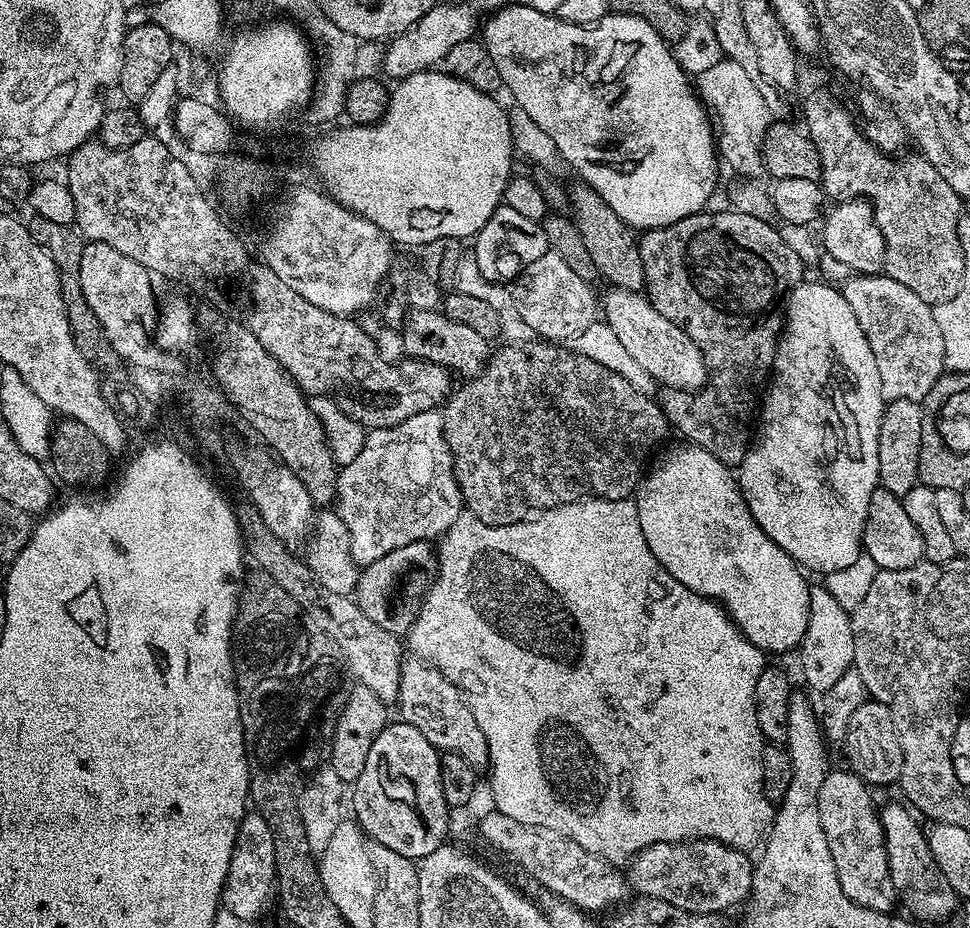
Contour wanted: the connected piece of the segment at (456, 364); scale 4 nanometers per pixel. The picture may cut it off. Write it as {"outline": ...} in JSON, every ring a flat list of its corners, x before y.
{"outline":[[414,308,403,317,402,324,404,351,411,359,437,364,453,374,461,372,464,378,479,376,490,359,490,342,482,338,482,334,470,330,470,326,454,322,449,316,445,316,443,311]]}

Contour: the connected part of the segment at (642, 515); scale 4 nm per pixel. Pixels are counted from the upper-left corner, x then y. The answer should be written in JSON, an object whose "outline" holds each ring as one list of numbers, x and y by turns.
{"outline":[[684,442,681,445,681,448,666,453,656,465,654,465,655,463,651,465,651,468,653,467,652,473,650,473,650,468,634,493,634,503,638,509,638,522,642,526,642,534,646,534,646,546,650,546,654,558,658,558,658,562,662,562,662,566,666,566,666,570,671,576,678,582,682,582,682,586,686,586,702,596,707,596,710,600,715,600,728,613,728,617,736,623,740,633,754,647,762,649,765,654,788,652,791,648,793,650,799,649,803,642,803,636,806,634,811,604,810,584,804,581,805,573,798,567,796,561,790,558,790,554,786,554,786,550,782,550,782,546,775,544,762,530,762,526,758,526,754,514,748,508,748,503,744,501,744,494,740,490,733,469,729,465,723,464,718,458,714,458,714,454,710,454,704,448,699,448,696,444]]}

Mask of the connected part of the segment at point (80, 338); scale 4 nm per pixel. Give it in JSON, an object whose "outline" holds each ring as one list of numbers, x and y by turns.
{"outline":[[33,215,31,219,32,221,27,221,26,224,28,232,49,252,56,263,64,294,64,305,66,306,68,321,71,324,72,337,78,346,78,350,82,350,82,354,88,360,93,361,97,369,121,367,122,361,119,354,112,349,110,338,106,336,106,330,102,330,98,318,94,316,94,310,90,310,90,305,82,294,80,275,82,274,82,250,85,241,79,231,75,227,50,222,38,215]]}

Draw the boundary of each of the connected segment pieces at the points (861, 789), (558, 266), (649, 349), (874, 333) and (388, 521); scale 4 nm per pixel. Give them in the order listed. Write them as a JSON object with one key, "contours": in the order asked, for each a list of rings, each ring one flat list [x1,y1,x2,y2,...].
{"contours":[[[851,770,829,771,822,790,818,790,818,818,822,818,822,830,834,858,834,870,838,870,838,882,842,882,842,894,858,902,858,906,892,910,897,907,898,897,894,878,890,876,878,804,872,801,872,792]],[[549,250,536,262,530,262,524,267,524,271,511,285,510,291,516,296,518,313,526,325,530,326,532,333,550,342,572,342,576,336,586,331,591,323,598,320,598,296,592,293,592,287,589,281,578,278,578,274,570,270,570,265,560,255]],[[613,286,607,290,609,292,602,296,603,319,618,334,619,341,647,374,652,375,664,388,695,393,705,387,708,367,704,364,704,356,700,353,700,347,684,333,680,325,658,314,647,295]],[[852,274,849,277,842,284,842,291,846,302,850,302,850,310,854,310,854,318,858,318,858,326,862,326,862,334,866,334,866,342,870,342,870,350,874,350,874,363,878,365,885,401,906,398,923,402,929,399,933,395,932,387,946,372,942,330,938,330,933,305,918,298,918,294,902,286,902,282,894,282,887,274]],[[433,410,414,414,389,428,371,429,365,435,358,458,339,469,334,511,340,515,350,534,350,550,357,566,378,562,382,554,410,546,410,542,435,541,448,532,462,515,462,501,456,469,452,467,452,451,444,437,443,415]]]}

